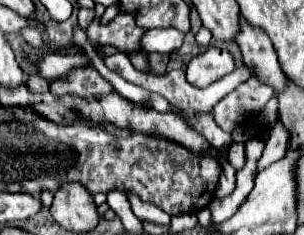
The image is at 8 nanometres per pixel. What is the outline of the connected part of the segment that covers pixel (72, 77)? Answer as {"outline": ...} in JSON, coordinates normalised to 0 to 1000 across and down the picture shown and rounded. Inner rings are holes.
{"outline":[[[306,281],[240,289],[220,332],[194,332],[168,349],[168,400],[181,400],[188,417],[234,400],[280,426],[319,426],[365,391],[378,391],[372,366]]]}

